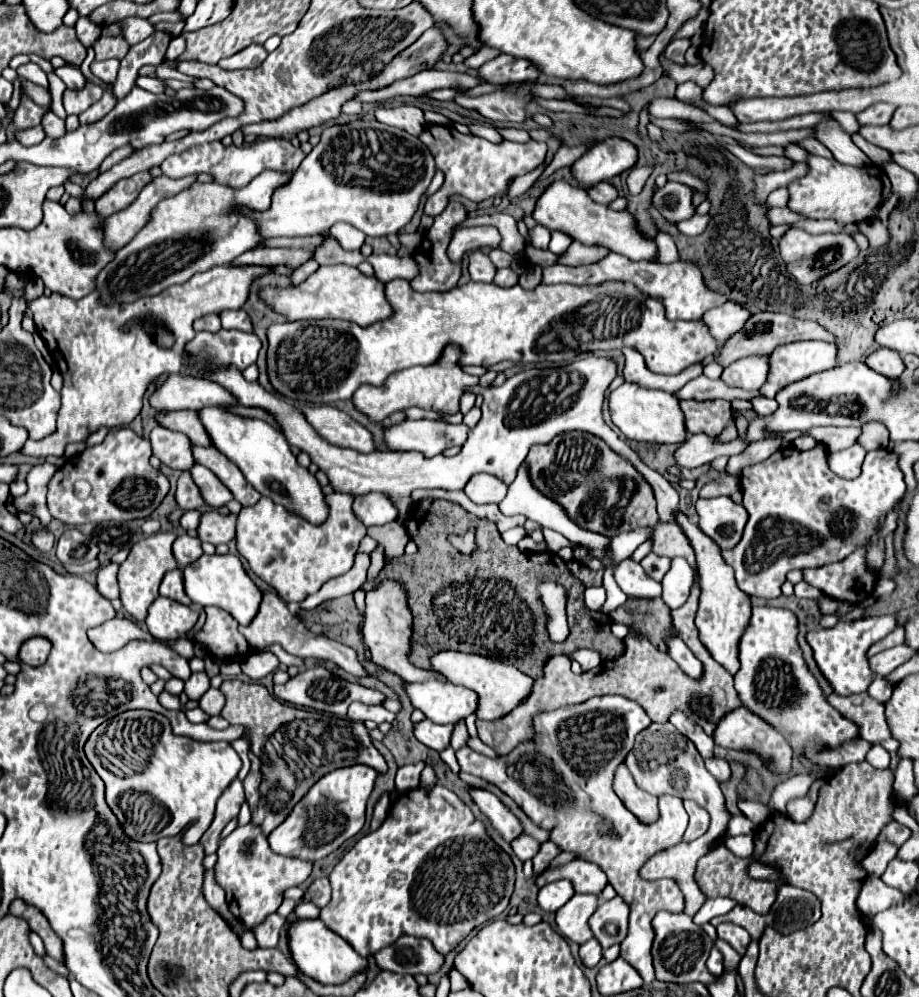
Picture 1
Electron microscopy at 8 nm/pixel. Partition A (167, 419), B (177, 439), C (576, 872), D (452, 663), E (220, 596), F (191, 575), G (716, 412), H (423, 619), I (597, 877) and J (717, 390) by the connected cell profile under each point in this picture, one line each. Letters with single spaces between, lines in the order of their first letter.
A
B
C I
D
E F
G
H
J

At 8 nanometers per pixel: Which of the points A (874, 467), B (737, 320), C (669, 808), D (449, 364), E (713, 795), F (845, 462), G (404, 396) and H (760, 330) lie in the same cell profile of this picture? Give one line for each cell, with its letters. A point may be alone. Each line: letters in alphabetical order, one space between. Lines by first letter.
A
B
C
D G
E
F
H

